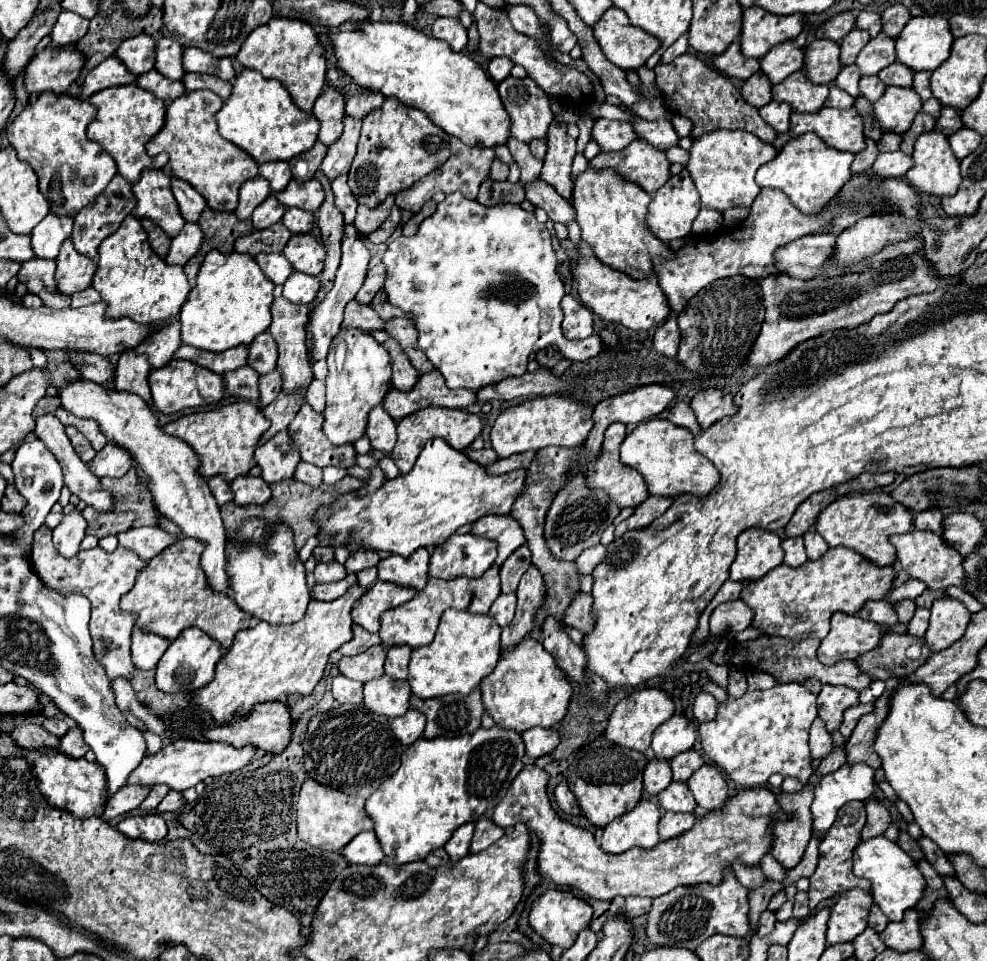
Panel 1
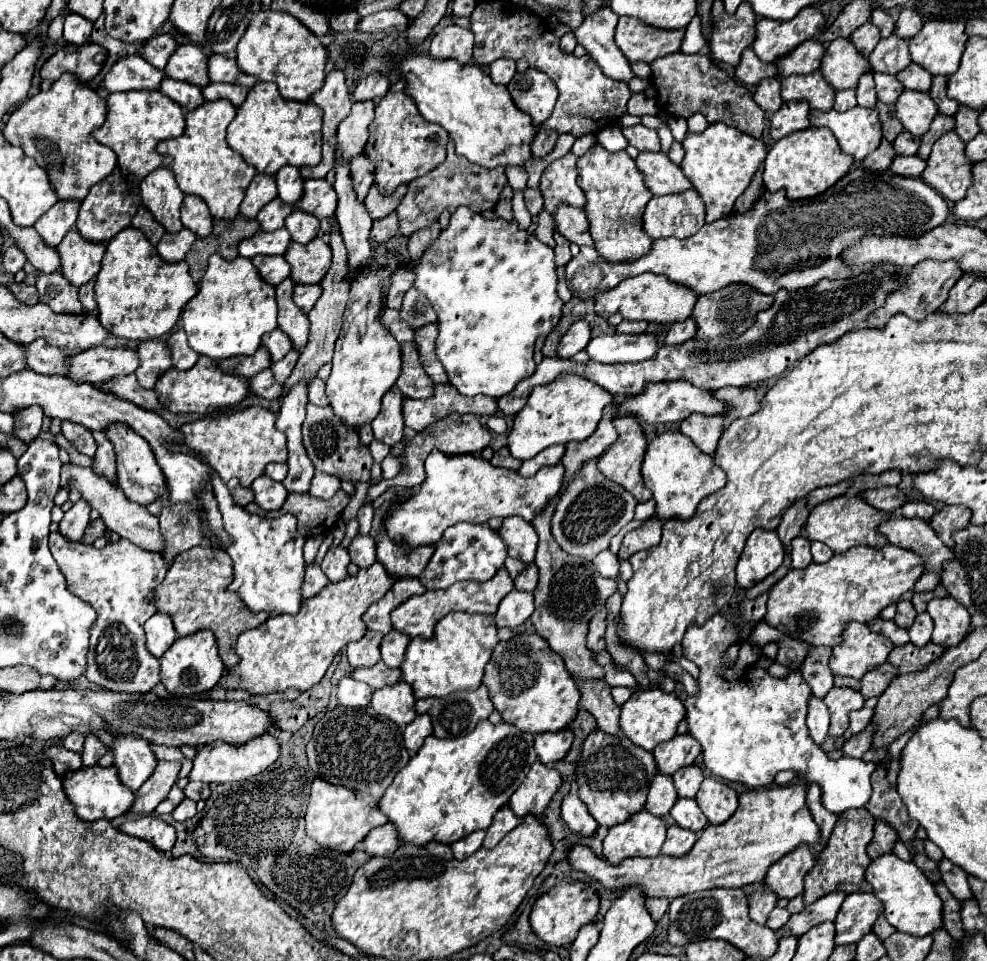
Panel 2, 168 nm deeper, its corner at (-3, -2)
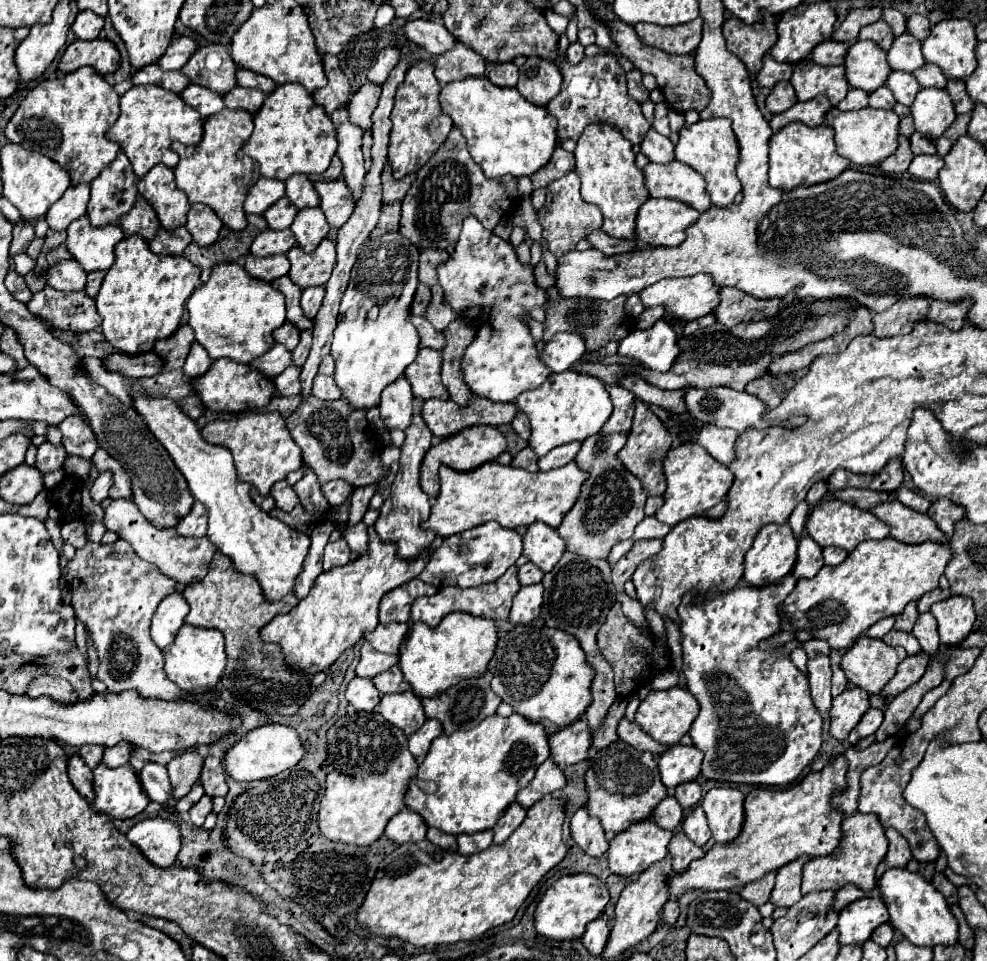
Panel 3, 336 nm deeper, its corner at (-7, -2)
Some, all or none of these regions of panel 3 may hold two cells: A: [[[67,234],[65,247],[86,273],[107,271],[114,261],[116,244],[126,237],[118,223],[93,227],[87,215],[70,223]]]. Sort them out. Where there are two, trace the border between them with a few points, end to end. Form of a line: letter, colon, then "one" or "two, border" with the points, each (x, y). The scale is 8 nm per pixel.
A: one

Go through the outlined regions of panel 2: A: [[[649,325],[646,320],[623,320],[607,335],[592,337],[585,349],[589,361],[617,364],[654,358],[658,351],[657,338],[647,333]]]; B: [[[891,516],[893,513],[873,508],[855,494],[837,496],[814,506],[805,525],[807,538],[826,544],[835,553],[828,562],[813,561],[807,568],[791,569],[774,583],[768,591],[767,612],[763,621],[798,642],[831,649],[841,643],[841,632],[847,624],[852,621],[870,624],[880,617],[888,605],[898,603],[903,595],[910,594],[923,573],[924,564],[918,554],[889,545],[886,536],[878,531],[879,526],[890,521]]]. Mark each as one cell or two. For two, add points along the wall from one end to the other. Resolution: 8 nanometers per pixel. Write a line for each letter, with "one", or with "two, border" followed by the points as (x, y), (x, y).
A: two, border (613, 331), (630, 334), (646, 332)
B: two, border (889, 545), (881, 548), (855, 545), (845, 551), (834, 553)

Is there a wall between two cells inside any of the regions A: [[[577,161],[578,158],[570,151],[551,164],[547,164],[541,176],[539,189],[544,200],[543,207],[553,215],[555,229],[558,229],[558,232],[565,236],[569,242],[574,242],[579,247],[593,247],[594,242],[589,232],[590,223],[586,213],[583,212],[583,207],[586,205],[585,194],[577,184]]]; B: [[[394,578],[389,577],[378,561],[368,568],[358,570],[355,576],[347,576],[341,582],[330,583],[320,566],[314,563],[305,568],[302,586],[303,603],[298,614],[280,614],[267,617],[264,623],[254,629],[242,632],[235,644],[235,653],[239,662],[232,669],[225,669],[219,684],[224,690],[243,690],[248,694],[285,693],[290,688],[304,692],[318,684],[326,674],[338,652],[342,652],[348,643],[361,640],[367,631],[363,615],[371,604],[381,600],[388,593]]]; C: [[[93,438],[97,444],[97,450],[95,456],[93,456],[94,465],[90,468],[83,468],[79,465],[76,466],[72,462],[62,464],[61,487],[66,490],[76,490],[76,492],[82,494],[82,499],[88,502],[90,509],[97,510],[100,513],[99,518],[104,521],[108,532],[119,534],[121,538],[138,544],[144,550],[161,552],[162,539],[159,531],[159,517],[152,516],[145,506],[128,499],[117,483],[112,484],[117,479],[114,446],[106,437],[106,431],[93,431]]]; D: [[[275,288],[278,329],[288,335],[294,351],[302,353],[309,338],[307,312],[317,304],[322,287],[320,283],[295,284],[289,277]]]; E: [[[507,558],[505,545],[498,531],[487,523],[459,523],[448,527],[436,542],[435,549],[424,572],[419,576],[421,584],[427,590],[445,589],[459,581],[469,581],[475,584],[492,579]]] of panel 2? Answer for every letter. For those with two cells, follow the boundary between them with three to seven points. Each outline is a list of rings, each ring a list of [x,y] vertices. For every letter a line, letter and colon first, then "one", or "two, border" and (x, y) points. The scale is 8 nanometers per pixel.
A: two, border (582, 209), (561, 202), (555, 208), (553, 215)
B: two, border (329, 583), (315, 595), (303, 599)
C: two, border (91, 466), (91, 469), (96, 474), (102, 475), (111, 482)
D: two, border (294, 283), (291, 299), (306, 313)
E: one

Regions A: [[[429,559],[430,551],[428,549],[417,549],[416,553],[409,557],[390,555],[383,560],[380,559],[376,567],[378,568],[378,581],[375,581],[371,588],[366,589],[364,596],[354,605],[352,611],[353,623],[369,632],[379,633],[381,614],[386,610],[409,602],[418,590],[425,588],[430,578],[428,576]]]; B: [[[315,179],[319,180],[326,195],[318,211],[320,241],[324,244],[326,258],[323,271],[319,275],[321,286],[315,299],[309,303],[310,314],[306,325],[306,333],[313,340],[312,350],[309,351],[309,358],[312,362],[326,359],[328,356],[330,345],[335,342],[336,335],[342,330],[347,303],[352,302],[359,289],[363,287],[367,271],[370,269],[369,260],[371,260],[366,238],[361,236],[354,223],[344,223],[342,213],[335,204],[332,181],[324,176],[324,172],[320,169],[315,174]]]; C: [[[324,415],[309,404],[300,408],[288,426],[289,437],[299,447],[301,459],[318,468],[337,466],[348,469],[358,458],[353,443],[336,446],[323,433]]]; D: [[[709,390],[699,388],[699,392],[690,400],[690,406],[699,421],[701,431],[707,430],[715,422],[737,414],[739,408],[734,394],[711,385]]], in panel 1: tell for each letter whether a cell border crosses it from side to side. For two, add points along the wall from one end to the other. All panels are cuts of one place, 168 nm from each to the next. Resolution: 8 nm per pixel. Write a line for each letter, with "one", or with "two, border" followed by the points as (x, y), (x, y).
A: two, border (378, 580), (409, 585), (417, 591)
B: two, border (344, 223), (340, 239), (341, 257), (332, 287), (325, 297), (310, 311)
C: one
D: one

